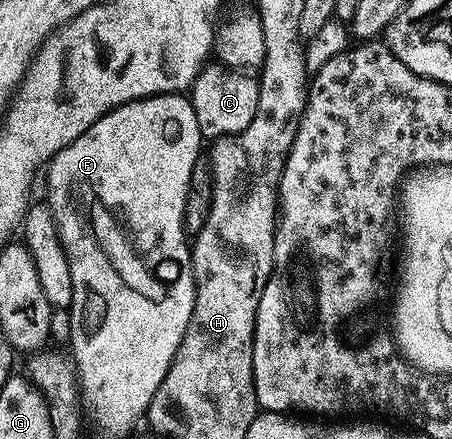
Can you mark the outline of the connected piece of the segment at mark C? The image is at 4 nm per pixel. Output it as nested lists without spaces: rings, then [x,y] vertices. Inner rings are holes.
[[[208,64],[204,66],[189,91],[191,107],[197,116],[197,128],[204,139],[232,138],[249,128],[249,120],[257,112],[259,83],[254,77],[230,66]],[[215,65],[215,66],[214,66]]]

